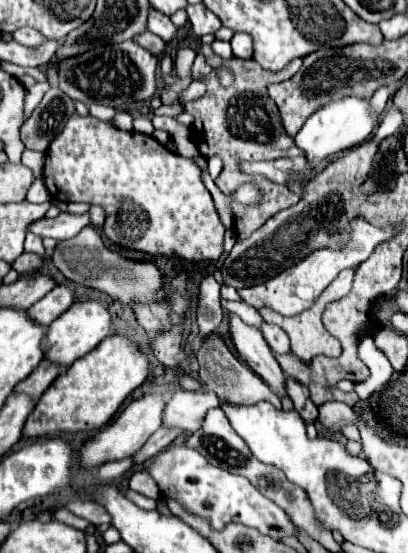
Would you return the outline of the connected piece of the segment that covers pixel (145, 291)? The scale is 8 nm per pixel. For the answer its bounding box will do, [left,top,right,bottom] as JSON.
[51,225,163,303]

